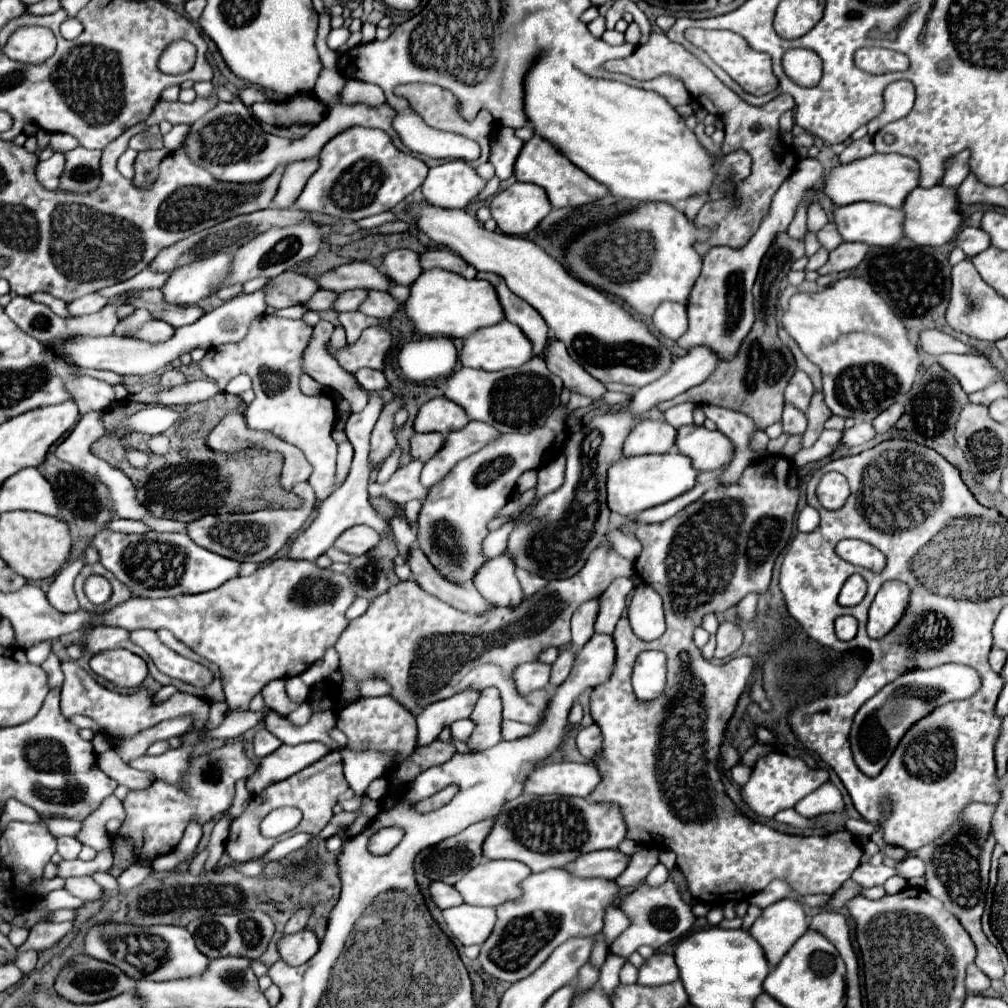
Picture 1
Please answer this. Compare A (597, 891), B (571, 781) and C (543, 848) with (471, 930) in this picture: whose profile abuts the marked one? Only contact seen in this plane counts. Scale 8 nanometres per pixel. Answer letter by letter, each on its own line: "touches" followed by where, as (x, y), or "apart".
A: touches (493, 925)
B: apart
C: apart

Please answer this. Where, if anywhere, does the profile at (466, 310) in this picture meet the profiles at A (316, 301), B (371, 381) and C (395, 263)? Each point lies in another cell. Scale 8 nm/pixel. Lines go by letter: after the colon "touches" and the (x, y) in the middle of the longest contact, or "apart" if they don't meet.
A: apart
B: apart
C: touches (415, 279)

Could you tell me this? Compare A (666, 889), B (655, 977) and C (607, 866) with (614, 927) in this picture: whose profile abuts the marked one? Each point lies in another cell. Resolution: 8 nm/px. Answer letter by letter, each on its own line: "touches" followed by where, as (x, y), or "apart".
A: touches (623, 929)
B: apart
C: apart

